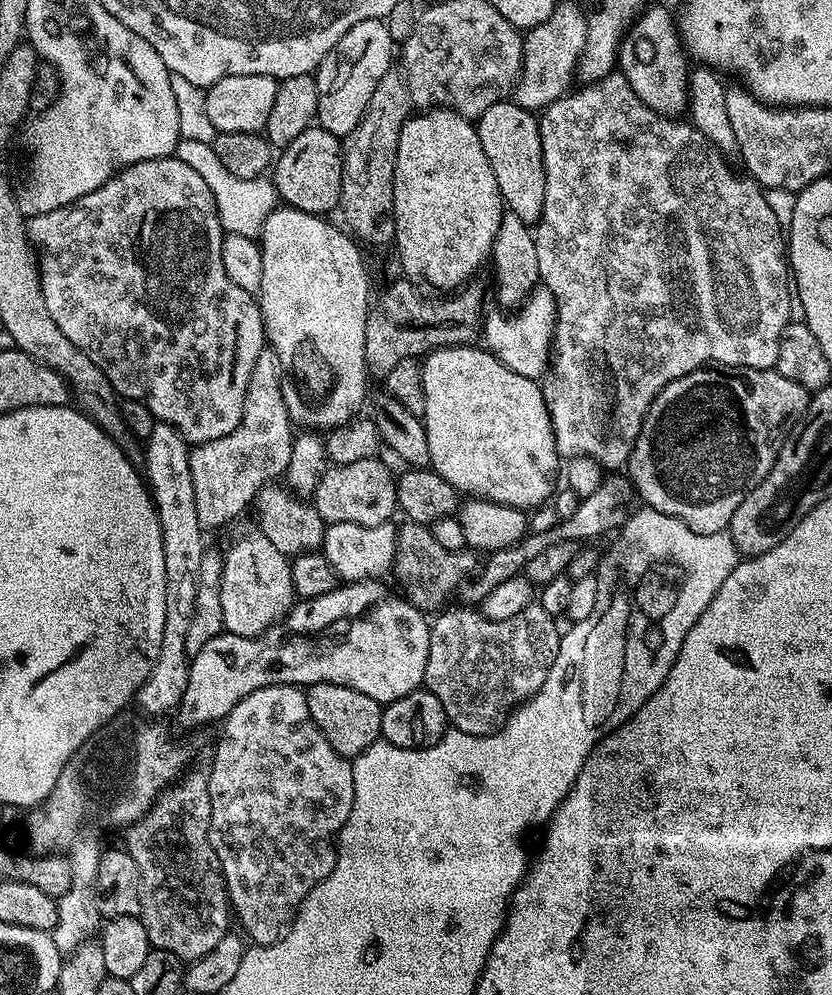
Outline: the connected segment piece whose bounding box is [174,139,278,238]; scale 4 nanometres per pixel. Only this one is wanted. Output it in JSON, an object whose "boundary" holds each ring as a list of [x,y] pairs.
{"boundary":[[[180,139],[176,143],[174,155],[177,160],[186,162],[186,166],[190,166],[190,170],[197,172],[206,182],[206,186],[210,186],[210,194],[214,194],[218,218],[225,233],[233,232],[253,238],[259,237],[266,218],[278,207],[276,185],[271,179],[234,178],[234,174],[230,174],[230,170],[226,170],[226,166],[222,166],[222,162],[218,162],[218,154],[214,154],[212,145],[206,142]]]}

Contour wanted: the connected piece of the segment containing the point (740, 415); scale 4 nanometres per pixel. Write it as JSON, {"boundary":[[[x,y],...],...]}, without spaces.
{"boundary":[[[733,364],[705,366],[696,368],[690,374],[670,382],[658,393],[656,401],[648,407],[648,413],[644,415],[644,421],[642,422],[642,430],[634,442],[632,453],[628,455],[626,475],[632,481],[635,495],[639,499],[641,496],[644,499],[641,501],[647,507],[678,518],[686,526],[690,526],[690,530],[694,530],[698,534],[714,534],[715,532],[725,531],[728,523],[734,518],[734,510],[738,510],[738,506],[742,506],[746,494],[750,494],[750,490],[759,486],[766,478],[766,474],[770,474],[776,456],[784,445],[784,437],[791,432],[792,427],[799,422],[801,416],[807,410],[809,399],[809,392],[802,386],[798,386],[798,382],[790,382],[790,378],[786,378],[781,372],[770,368],[739,368]]]}

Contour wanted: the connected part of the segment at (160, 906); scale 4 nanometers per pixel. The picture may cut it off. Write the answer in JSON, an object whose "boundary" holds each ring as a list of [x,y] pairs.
{"boundary":[[[185,771],[168,785],[149,812],[127,829],[126,851],[134,858],[140,875],[140,921],[146,926],[148,943],[152,948],[170,950],[179,960],[191,962],[202,958],[230,931],[230,905],[224,872],[208,837],[210,830],[210,790],[208,773]]]}

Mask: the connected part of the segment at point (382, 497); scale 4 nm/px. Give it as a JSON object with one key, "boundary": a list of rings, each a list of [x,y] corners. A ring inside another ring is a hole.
{"boundary":[[[380,458],[363,460],[362,462],[350,462],[349,464],[332,464],[324,471],[322,478],[318,482],[314,493],[314,506],[318,510],[320,517],[328,524],[338,522],[350,522],[358,526],[378,526],[387,524],[393,519],[392,515],[397,515],[396,506],[396,482],[397,477],[392,476],[392,472],[380,461]]]}

